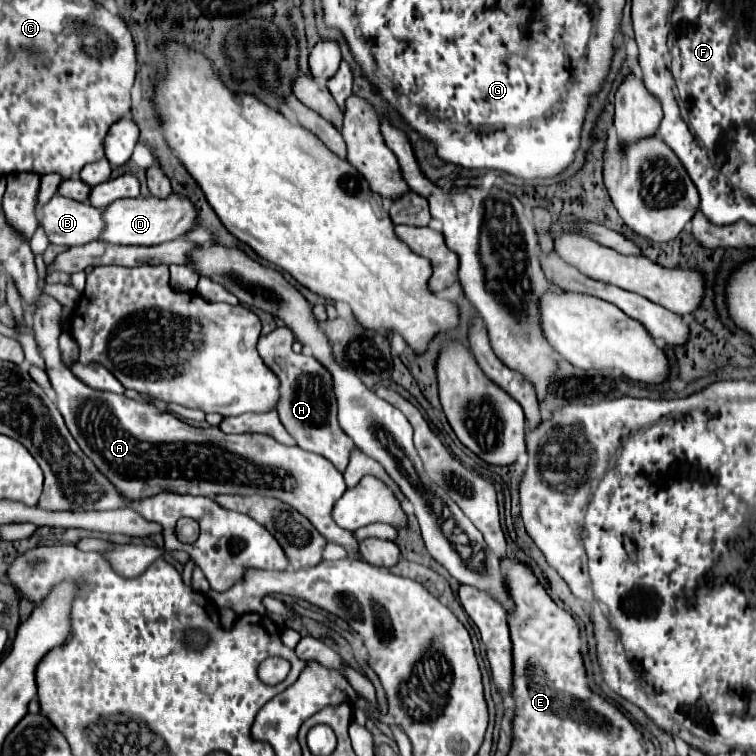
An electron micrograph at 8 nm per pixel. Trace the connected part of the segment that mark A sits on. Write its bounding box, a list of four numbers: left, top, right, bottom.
[41,329,357,551]

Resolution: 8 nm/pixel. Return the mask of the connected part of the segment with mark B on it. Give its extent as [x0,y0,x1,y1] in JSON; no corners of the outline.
[39,195,103,247]

